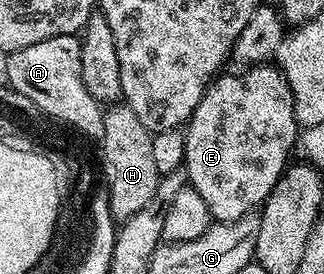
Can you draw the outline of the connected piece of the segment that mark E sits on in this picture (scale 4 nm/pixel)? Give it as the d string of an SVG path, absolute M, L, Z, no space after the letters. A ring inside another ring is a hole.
M264 63L235 72L239 73L224 72L212 80L185 126L187 142L183 163L187 179L190 188L195 189L201 199L205 199L205 207L209 207L216 222L236 221L262 206L287 168L287 156L291 149L293 153L296 148L301 132L299 120L295 117L295 96L282 69L274 64Z

